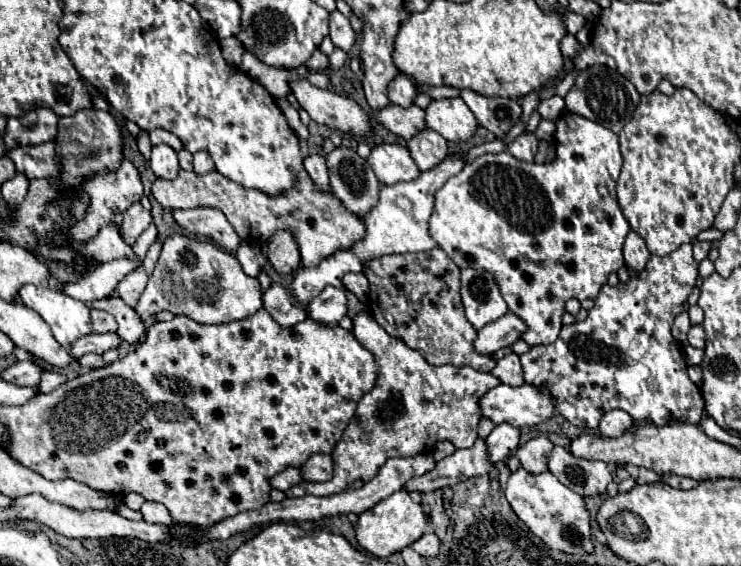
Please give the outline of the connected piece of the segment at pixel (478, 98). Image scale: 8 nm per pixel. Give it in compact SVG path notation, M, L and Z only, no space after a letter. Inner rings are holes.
M461 90L461 98L471 108L479 124L493 132L497 138L505 136L521 120L523 114L519 100L489 98L473 90Z

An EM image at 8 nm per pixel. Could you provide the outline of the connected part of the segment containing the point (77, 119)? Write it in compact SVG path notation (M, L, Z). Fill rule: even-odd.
M97 108L79 110L73 116L61 116L55 142L57 160L61 162L59 182L65 182L65 186L77 186L77 182L85 182L85 178L93 178L93 174L103 174L105 170L117 170L123 160L123 140L115 118Z

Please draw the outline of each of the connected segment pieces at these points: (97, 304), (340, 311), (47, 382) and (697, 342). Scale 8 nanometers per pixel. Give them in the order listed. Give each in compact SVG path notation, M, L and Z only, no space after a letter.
M107 296L107 298L103 298L103 300L95 300L95 302L91 304L91 308L101 308L101 310L113 314L113 318L115 318L117 324L119 324L117 334L119 334L125 342L129 342L129 344L139 344L139 342L141 342L141 338L143 338L143 334L145 334L145 326L143 326L143 322L141 322L141 318L135 314L135 310L133 310L129 304L121 302L121 298L117 298L117 296Z
M329 286L307 306L307 318L329 328L337 326L345 314L347 314L347 298L343 288Z
M41 372L41 382L39 382L39 392L41 394L47 394L47 392L51 392L51 390L55 390L57 386L61 386L63 382L65 382L67 378L63 376L63 374L59 374L59 372Z
M691 326L689 330L689 344L695 348L705 348L705 332L701 326Z

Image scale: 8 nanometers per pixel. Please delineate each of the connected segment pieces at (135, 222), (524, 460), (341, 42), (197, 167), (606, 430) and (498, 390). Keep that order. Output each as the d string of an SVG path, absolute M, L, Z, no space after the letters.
M133 204L129 210L125 210L123 214L123 222L121 222L121 238L125 244L133 246L139 238L139 234L151 224L151 214L141 206L141 204Z
M537 436L517 448L517 458L525 470L529 470L531 474L541 474L547 472L551 450L553 450L551 440L547 440L545 436Z
M333 10L329 16L329 38L343 52L349 52L355 42L355 32L349 24L349 18L345 18L339 10Z
M195 152L193 154L193 172L203 176L203 174L209 174L211 170L215 170L213 166L213 160L209 158L207 152Z
M611 410L611 412L607 412L601 418L601 422L599 422L599 430L607 438L617 438L623 432L627 432L631 426L633 426L633 418L627 412L623 412L623 410Z
M499 384L481 398L481 416L493 424L509 422L511 426L535 426L545 422L553 412L553 400L545 390L531 384L519 388Z

